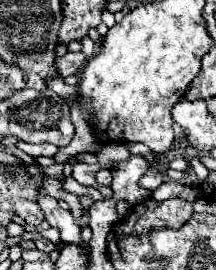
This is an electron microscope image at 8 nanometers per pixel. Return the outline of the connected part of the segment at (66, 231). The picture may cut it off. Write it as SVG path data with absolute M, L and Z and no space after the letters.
M45 191L39 193L39 207L43 209L45 213L45 219L49 221L51 227L57 227L59 233L61 233L61 243L71 243L71 245L79 245L83 247L85 251L89 251L89 245L83 241L81 237L81 227L77 227L73 215L65 209L59 207L57 199L49 197Z

